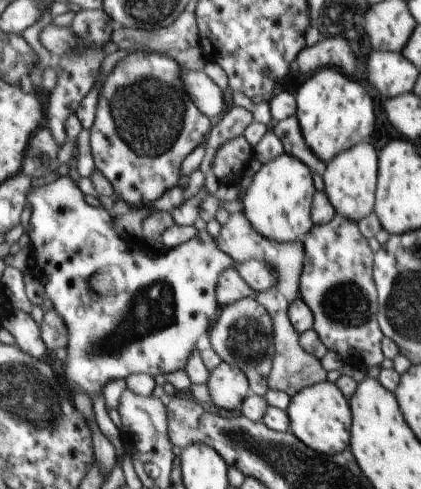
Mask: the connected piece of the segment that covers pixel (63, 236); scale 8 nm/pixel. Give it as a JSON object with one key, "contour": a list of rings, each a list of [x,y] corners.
{"contour":[[[62,173],[58,179],[55,179],[53,183],[43,185],[41,187],[29,187],[27,195],[25,195],[25,201],[30,207],[29,226],[25,233],[29,239],[31,255],[33,257],[33,272],[31,273],[44,288],[44,295],[51,301],[53,311],[57,311],[55,315],[63,319],[65,323],[65,335],[67,335],[67,343],[65,343],[66,358],[63,360],[63,373],[65,373],[65,383],[67,383],[67,391],[71,391],[71,395],[83,393],[89,401],[93,401],[93,393],[99,391],[109,379],[125,379],[131,374],[147,374],[154,377],[158,374],[165,374],[183,369],[187,365],[189,357],[193,353],[193,345],[197,341],[197,337],[209,327],[209,321],[211,321],[211,315],[215,319],[217,315],[217,303],[215,303],[215,297],[213,297],[213,287],[215,287],[215,281],[219,281],[219,276],[228,267],[233,267],[237,271],[237,275],[241,277],[244,283],[248,284],[251,291],[262,292],[268,291],[269,287],[275,286],[277,283],[277,275],[271,267],[267,267],[265,263],[257,261],[257,259],[247,259],[243,263],[233,263],[233,259],[221,252],[216,247],[215,240],[208,235],[208,232],[199,231],[195,237],[191,237],[189,241],[177,245],[171,249],[165,248],[161,251],[146,249],[143,246],[135,247],[139,243],[129,245],[119,239],[119,235],[111,229],[111,217],[109,213],[105,211],[101,206],[89,207],[85,201],[83,201],[83,193],[77,189],[78,185],[73,185],[73,181]]]}

